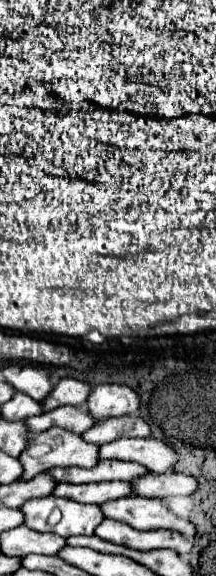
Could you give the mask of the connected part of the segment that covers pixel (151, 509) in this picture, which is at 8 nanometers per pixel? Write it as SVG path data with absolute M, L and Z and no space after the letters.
M122 497L114 501L102 503L102 513L106 519L116 519L126 525L132 525L140 531L154 531L154 529L170 529L182 533L186 539L194 537L194 527L186 519L178 519L162 499L148 499L148 497Z

